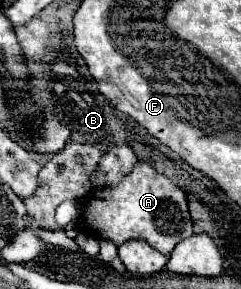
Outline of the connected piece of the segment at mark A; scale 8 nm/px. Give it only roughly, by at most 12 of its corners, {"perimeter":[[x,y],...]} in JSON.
{"perimeter":[[146,161],[82,199],[82,225],[168,255],[192,235],[186,193]]}

